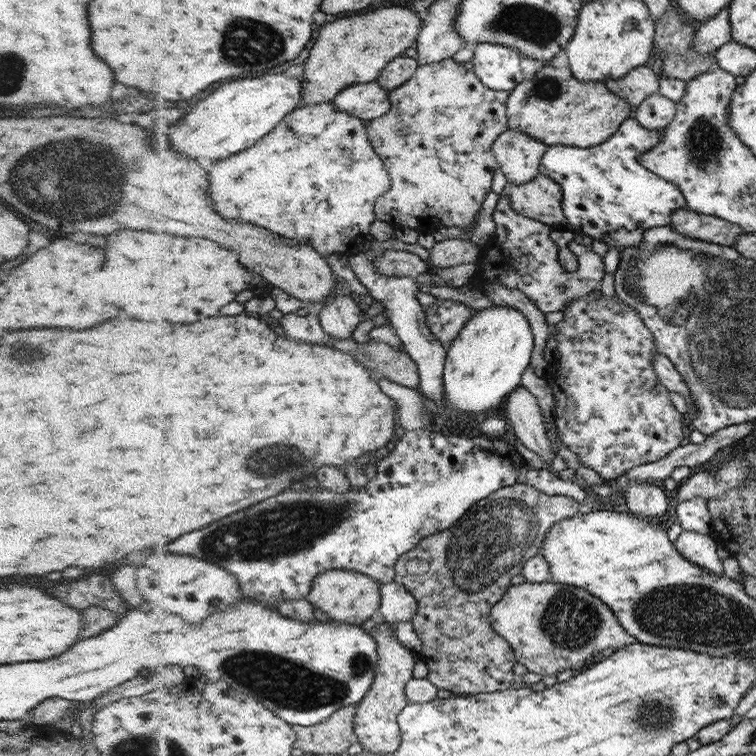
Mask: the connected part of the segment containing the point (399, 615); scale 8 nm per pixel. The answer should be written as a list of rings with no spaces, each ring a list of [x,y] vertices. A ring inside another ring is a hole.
[[[396,580],[382,585],[383,606],[379,615],[392,624],[398,621],[412,622],[412,617],[418,611],[416,597]]]

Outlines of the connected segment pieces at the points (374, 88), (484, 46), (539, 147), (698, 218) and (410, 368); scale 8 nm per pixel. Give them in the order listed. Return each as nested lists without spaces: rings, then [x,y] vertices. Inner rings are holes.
[[[374,81],[346,88],[334,101],[341,111],[371,121],[390,112],[392,109],[390,93],[392,91],[386,90],[379,81]]]
[[[480,43],[476,46],[472,64],[480,82],[492,90],[511,91],[525,78],[522,56],[516,48],[502,44]]]
[[[507,129],[495,141],[492,152],[507,182],[520,186],[539,176],[542,154],[547,151],[544,142],[518,130]]]
[[[687,208],[672,212],[670,219],[671,223],[668,226],[682,237],[722,246],[733,247],[735,238],[744,233],[732,222],[708,214],[699,214]]]
[[[370,340],[366,344],[361,344],[361,352],[353,352],[352,356],[366,368],[370,368],[372,376],[377,381],[388,378],[410,388],[416,388],[420,384],[416,362],[404,351],[392,348],[390,344]]]

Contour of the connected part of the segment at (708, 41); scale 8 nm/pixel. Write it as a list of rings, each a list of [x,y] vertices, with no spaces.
[[[725,9],[718,16],[697,26],[690,46],[698,54],[710,54],[730,40],[732,40],[731,16],[728,9]]]

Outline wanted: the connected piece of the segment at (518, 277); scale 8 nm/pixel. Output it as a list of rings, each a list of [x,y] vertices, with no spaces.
[[[500,195],[494,210],[496,232],[483,246],[480,267],[473,285],[479,290],[490,290],[500,286],[523,292],[542,312],[561,312],[574,300],[587,296],[599,288],[606,274],[600,255],[588,246],[575,241],[568,244],[570,252],[576,256],[578,267],[568,272],[558,261],[559,247],[550,239],[552,227],[539,220],[520,215],[510,206],[508,195]]]

